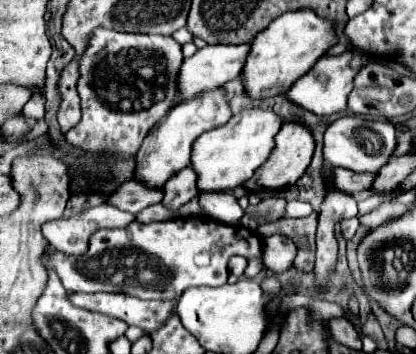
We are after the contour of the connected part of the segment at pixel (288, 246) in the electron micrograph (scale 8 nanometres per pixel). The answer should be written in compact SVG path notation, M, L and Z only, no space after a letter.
M281 234L263 238L263 262L273 274L285 272L293 264L295 254L297 254L297 248L291 238Z

